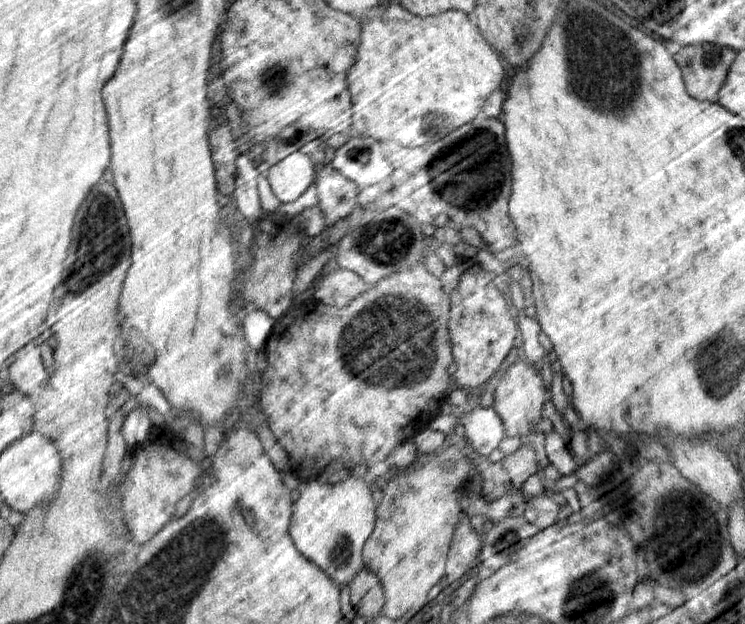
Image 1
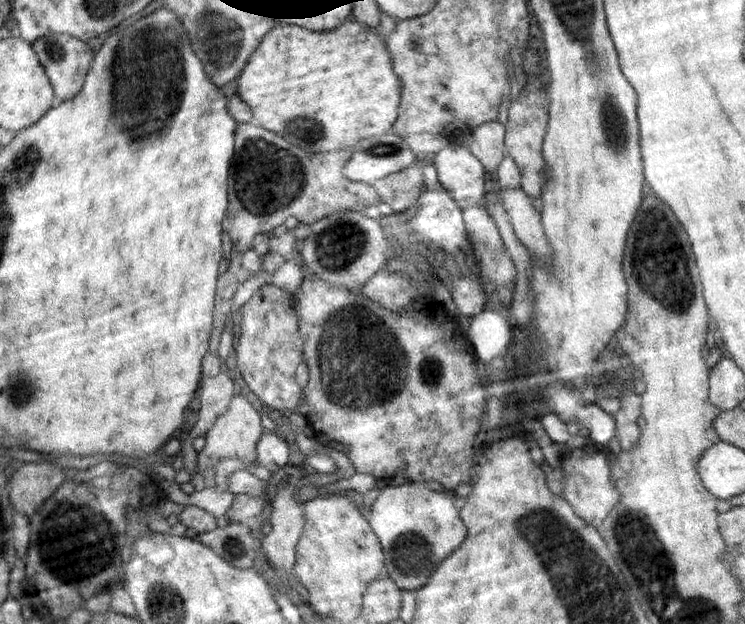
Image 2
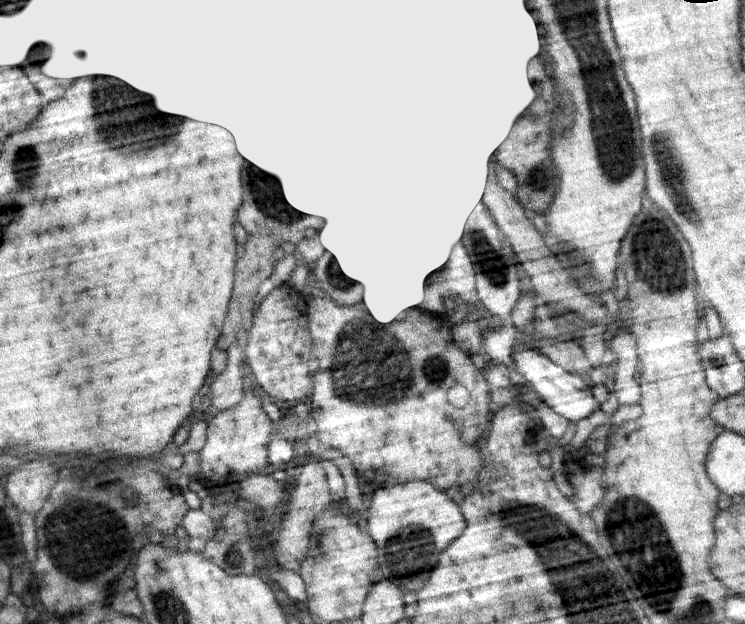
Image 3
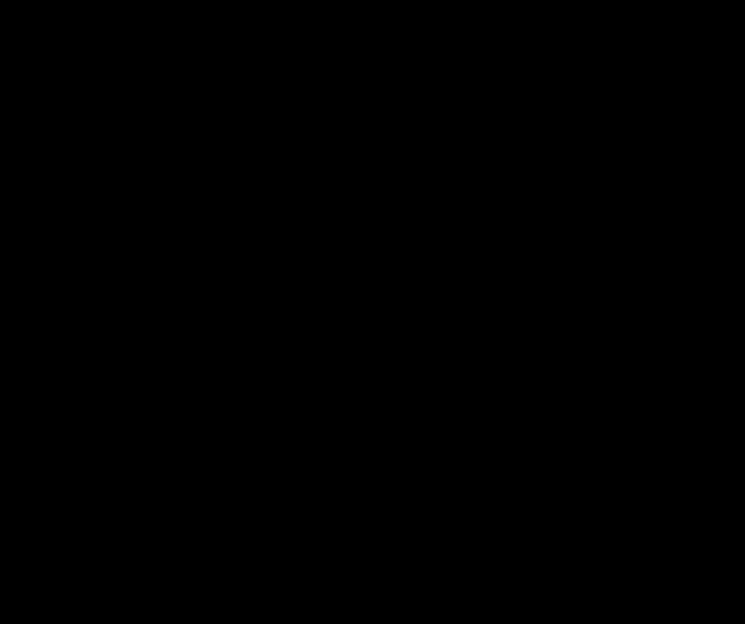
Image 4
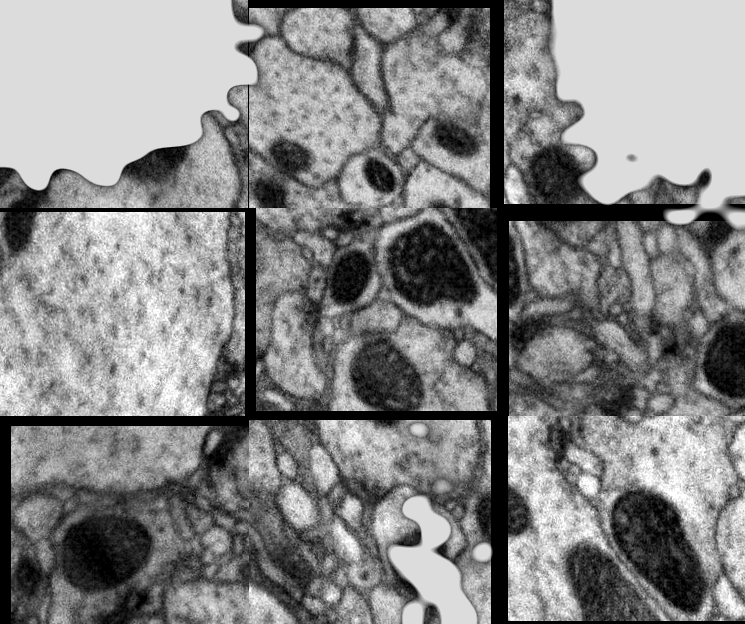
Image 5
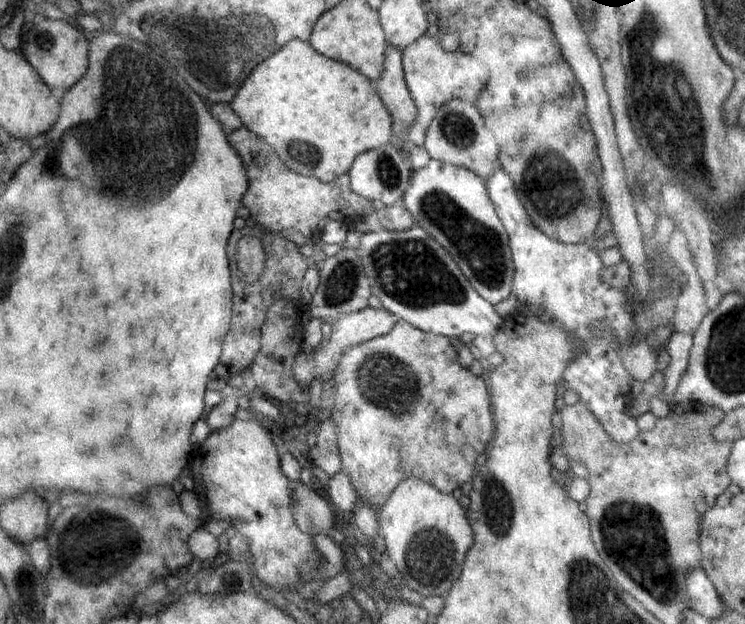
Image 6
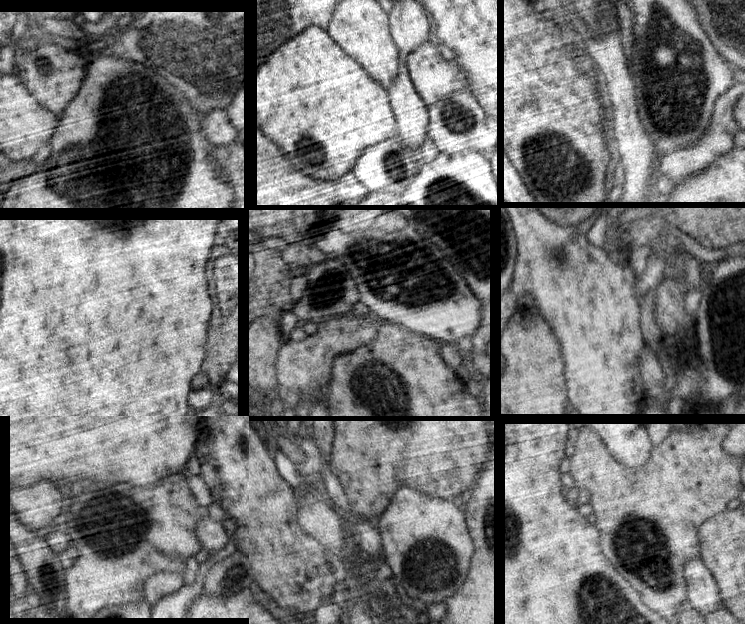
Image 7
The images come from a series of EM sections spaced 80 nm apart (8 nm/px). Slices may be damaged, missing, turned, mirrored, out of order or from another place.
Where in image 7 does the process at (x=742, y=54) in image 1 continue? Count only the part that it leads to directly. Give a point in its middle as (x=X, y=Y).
(x=0, y=107)

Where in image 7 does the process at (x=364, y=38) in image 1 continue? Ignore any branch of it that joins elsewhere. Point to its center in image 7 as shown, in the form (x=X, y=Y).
(x=319, y=102)

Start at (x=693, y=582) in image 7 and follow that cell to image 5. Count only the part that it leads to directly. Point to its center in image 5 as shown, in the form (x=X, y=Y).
(x=731, y=604)

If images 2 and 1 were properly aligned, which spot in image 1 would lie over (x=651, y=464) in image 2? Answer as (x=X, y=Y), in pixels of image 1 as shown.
(x=93, y=463)

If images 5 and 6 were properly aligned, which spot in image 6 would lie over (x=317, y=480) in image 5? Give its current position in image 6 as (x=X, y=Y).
(x=319, y=477)

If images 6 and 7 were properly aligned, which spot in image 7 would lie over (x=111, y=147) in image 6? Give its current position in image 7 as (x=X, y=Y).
(x=101, y=161)

